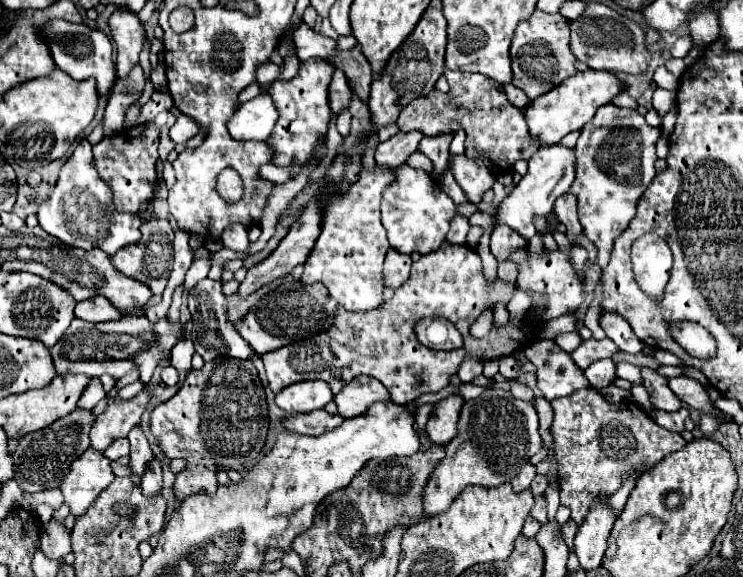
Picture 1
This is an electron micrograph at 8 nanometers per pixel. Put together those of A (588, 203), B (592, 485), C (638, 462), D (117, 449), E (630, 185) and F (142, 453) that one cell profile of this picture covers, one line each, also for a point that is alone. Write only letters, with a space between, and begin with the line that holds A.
A E
B C
D
F

